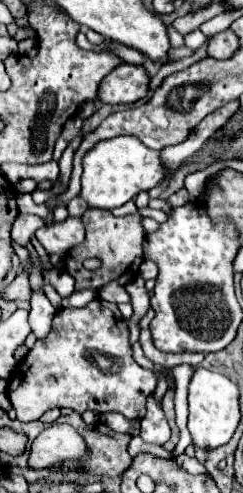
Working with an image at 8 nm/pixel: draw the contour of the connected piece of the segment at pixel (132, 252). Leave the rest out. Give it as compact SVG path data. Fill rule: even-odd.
M87 210L81 216L83 224L85 224L85 240L83 244L79 244L77 248L71 248L65 256L65 270L75 276L75 290L99 290L101 286L109 284L109 282L121 282L127 284L129 280L137 278L137 268L143 262L143 240L145 240L145 230L141 226L141 216L133 214L133 216L113 216L107 210ZM97 256L101 258L103 266L95 272L89 272L83 268L83 260ZM105 274L105 276L103 276Z

